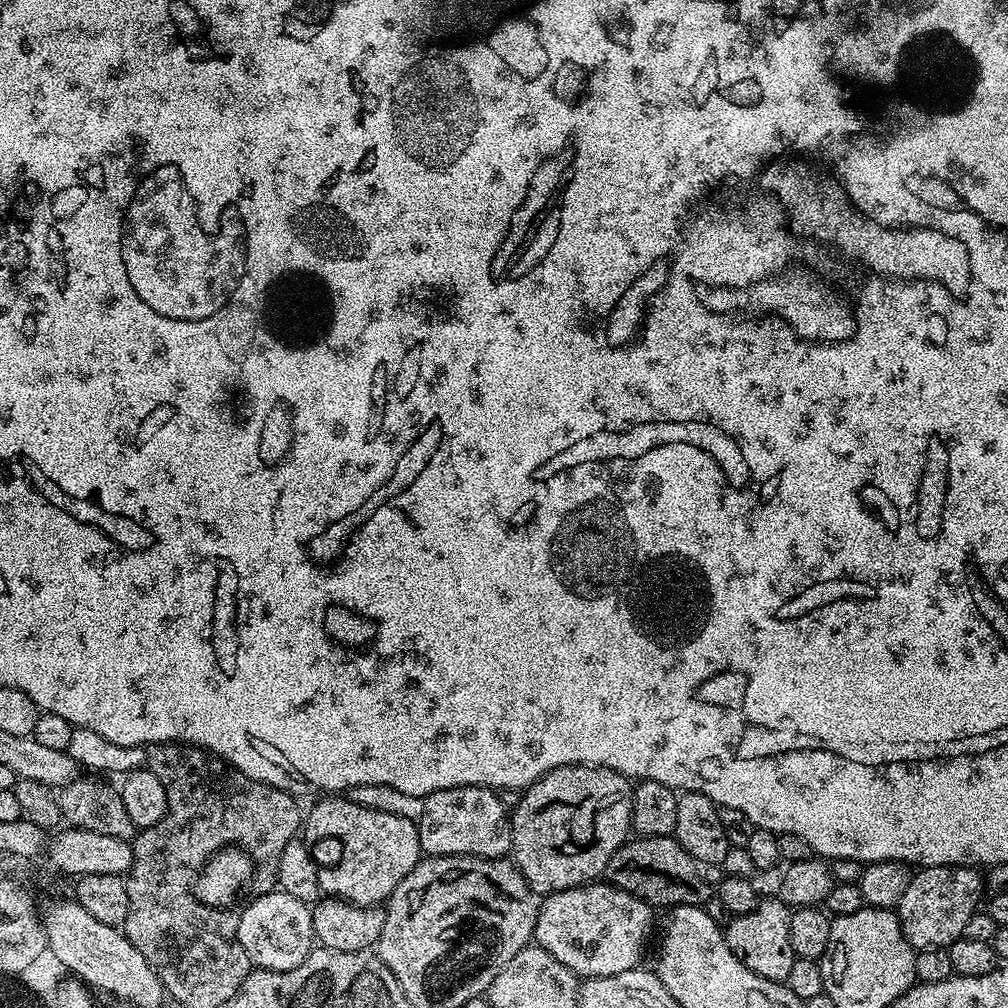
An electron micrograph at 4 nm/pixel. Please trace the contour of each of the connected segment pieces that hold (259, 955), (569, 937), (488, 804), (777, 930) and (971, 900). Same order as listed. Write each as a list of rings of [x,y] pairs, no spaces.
[[[279,890],[260,896],[240,916],[236,936],[255,967],[270,972],[294,970],[314,947],[312,909],[298,898]]]
[[[593,882],[591,884],[581,884],[578,888],[567,888],[562,892],[553,892],[543,897],[544,905],[539,905],[536,913],[536,931],[534,933],[535,943],[542,950],[546,950],[550,954],[554,954],[554,958],[558,958],[558,962],[562,962],[562,966],[566,966],[578,978],[591,978],[594,976],[613,976],[614,974],[622,974],[631,968],[641,967],[644,956],[644,947],[648,944],[648,931],[652,928],[652,912],[653,905],[647,904],[642,898],[638,898],[634,894],[630,894],[621,888],[615,888],[614,885],[607,882]]]
[[[458,786],[431,792],[422,801],[418,827],[420,851],[425,857],[480,856],[484,860],[499,860],[511,853],[510,812],[493,789]]]
[[[773,898],[773,900],[761,899],[751,910],[742,916],[732,916],[729,919],[727,928],[723,929],[724,941],[730,946],[730,950],[747,968],[754,970],[767,980],[777,982],[787,981],[790,974],[790,966],[798,957],[790,946],[790,915],[789,909],[783,900]]]
[[[943,864],[933,868],[919,869],[913,875],[910,886],[906,886],[906,894],[902,894],[902,902],[896,905],[894,911],[900,918],[902,934],[910,942],[910,946],[917,950],[921,948],[947,948],[948,945],[961,939],[966,930],[966,922],[978,911],[982,904],[982,897],[986,892],[986,880],[983,875],[976,873],[972,866],[953,866]]]

